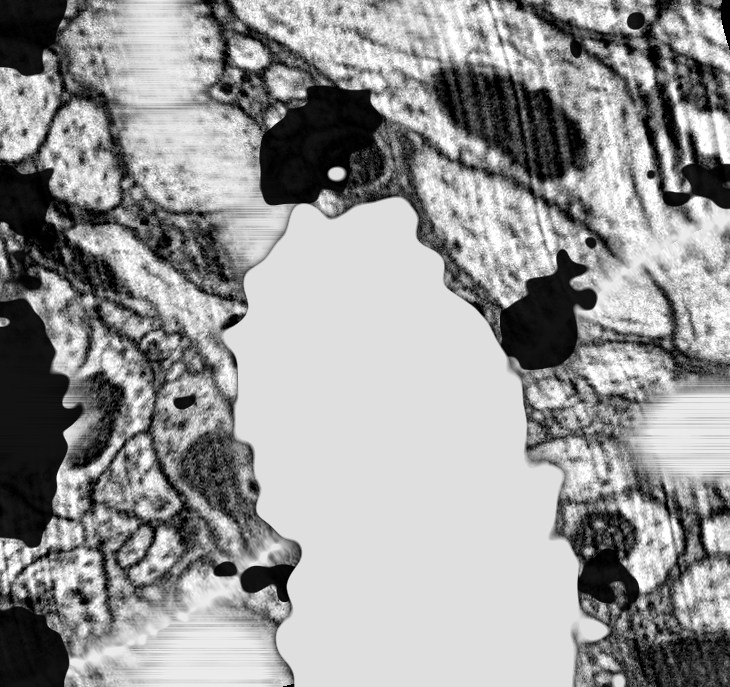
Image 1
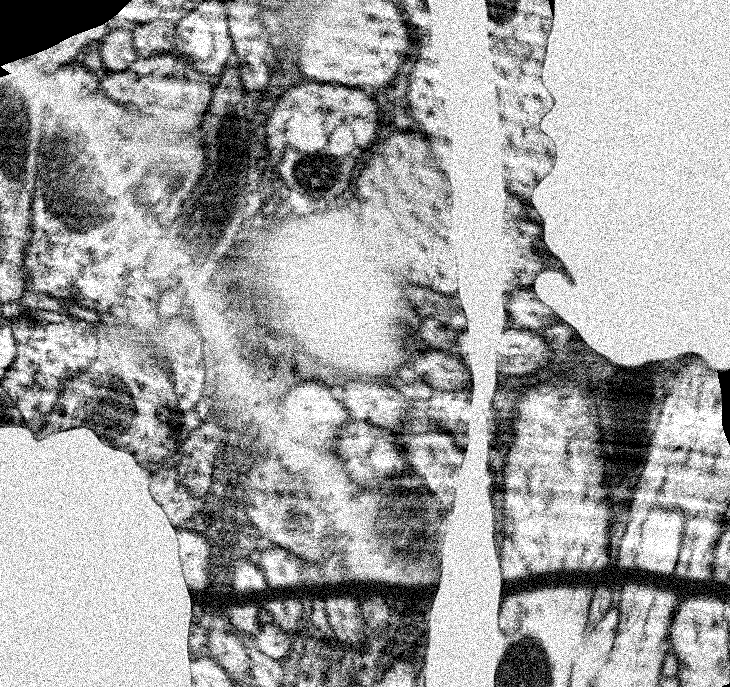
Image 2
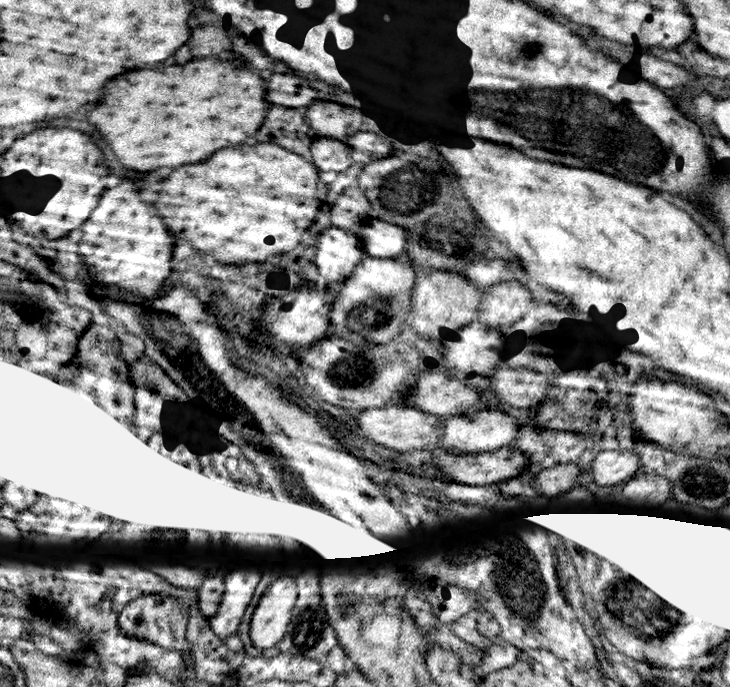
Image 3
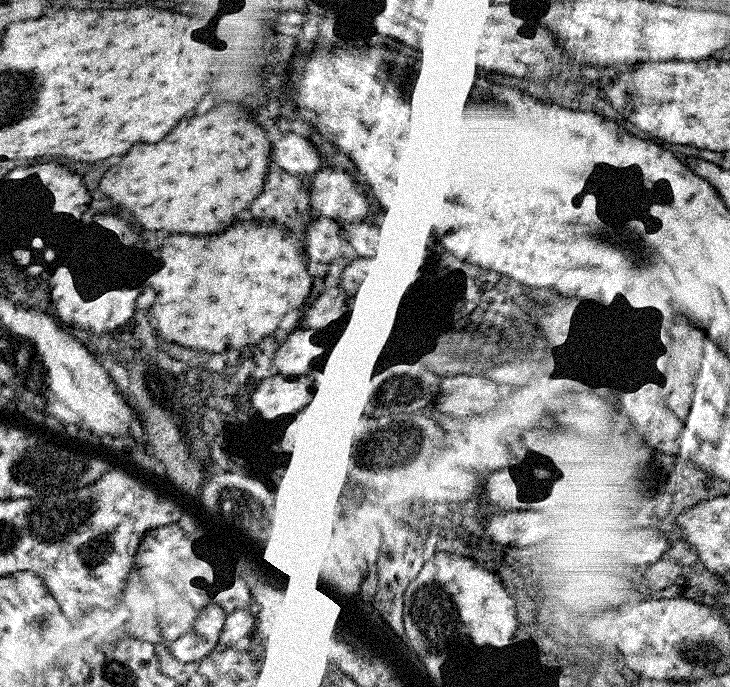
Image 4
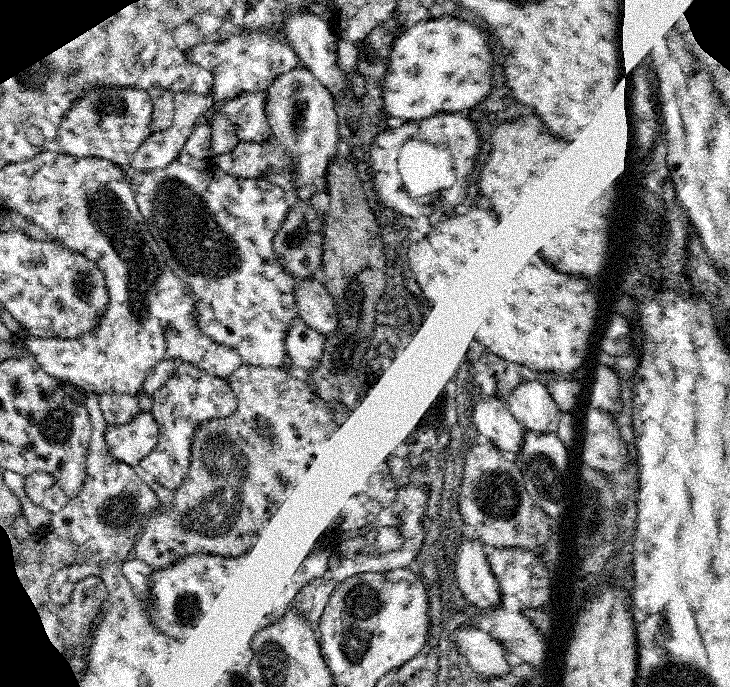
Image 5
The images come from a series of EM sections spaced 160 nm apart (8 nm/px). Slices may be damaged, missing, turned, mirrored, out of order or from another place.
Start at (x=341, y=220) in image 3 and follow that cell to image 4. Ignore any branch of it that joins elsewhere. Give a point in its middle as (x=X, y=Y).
(x=331, y=309)

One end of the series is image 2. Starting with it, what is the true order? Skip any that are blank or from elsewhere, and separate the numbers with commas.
2, 5, 4, 1, 3

